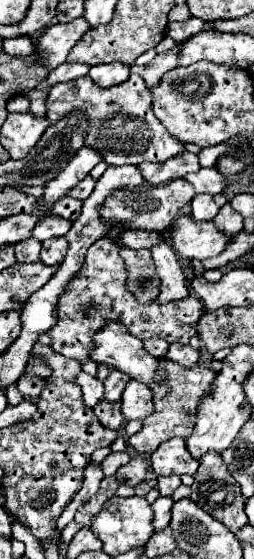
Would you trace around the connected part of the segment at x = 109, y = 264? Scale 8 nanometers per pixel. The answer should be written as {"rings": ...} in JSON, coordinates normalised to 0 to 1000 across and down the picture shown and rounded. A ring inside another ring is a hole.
{"rings":[[[394,426],[386,433],[370,433],[346,444],[339,469],[315,490],[283,501],[283,512],[268,512],[268,526],[236,537],[228,576],[189,594],[213,608],[205,626],[220,626],[260,640],[299,640],[307,648],[354,644],[346,630],[362,626],[362,597],[378,597],[378,590],[409,583],[409,576],[441,576],[441,572],[488,580],[512,590],[512,597],[559,608],[638,605],[661,615],[685,615],[685,612],[740,615],[740,608],[772,597],[772,580],[787,565],[803,562],[803,547],[787,544],[787,537],[772,530],[740,530],[732,537],[669,540],[638,547],[622,540],[591,540],[559,547],[528,533],[528,526],[504,522],[496,494],[504,490],[465,454],[457,433],[433,426]],[[354,537],[370,537],[370,551],[354,555],[354,562],[331,562],[331,551]]]}

